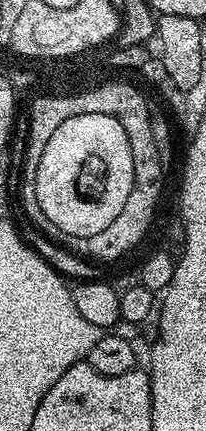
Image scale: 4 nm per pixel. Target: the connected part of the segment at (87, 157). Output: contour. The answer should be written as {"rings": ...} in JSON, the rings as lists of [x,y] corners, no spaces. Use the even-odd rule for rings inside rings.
{"rings":[[[82,113],[62,121],[62,125],[50,133],[46,149],[42,149],[42,157],[40,203],[44,203],[44,211],[48,211],[48,215],[64,227],[64,231],[74,233],[77,241],[102,233],[102,229],[106,229],[106,225],[122,213],[122,205],[126,205],[126,197],[130,197],[130,189],[134,185],[134,157],[130,153],[126,129],[122,129],[114,117],[102,113]]]}

